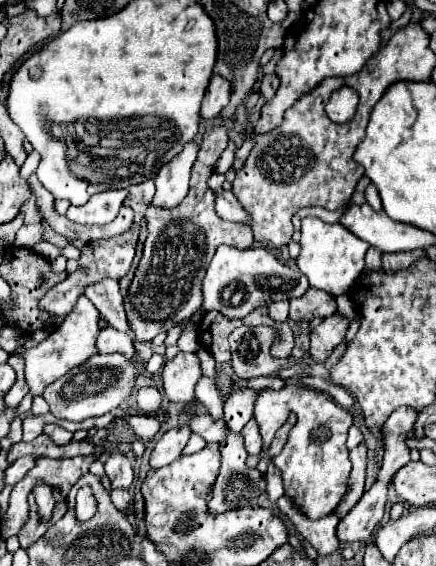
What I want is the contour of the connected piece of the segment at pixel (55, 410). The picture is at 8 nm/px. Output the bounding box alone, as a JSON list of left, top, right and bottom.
[43,354,137,422]

